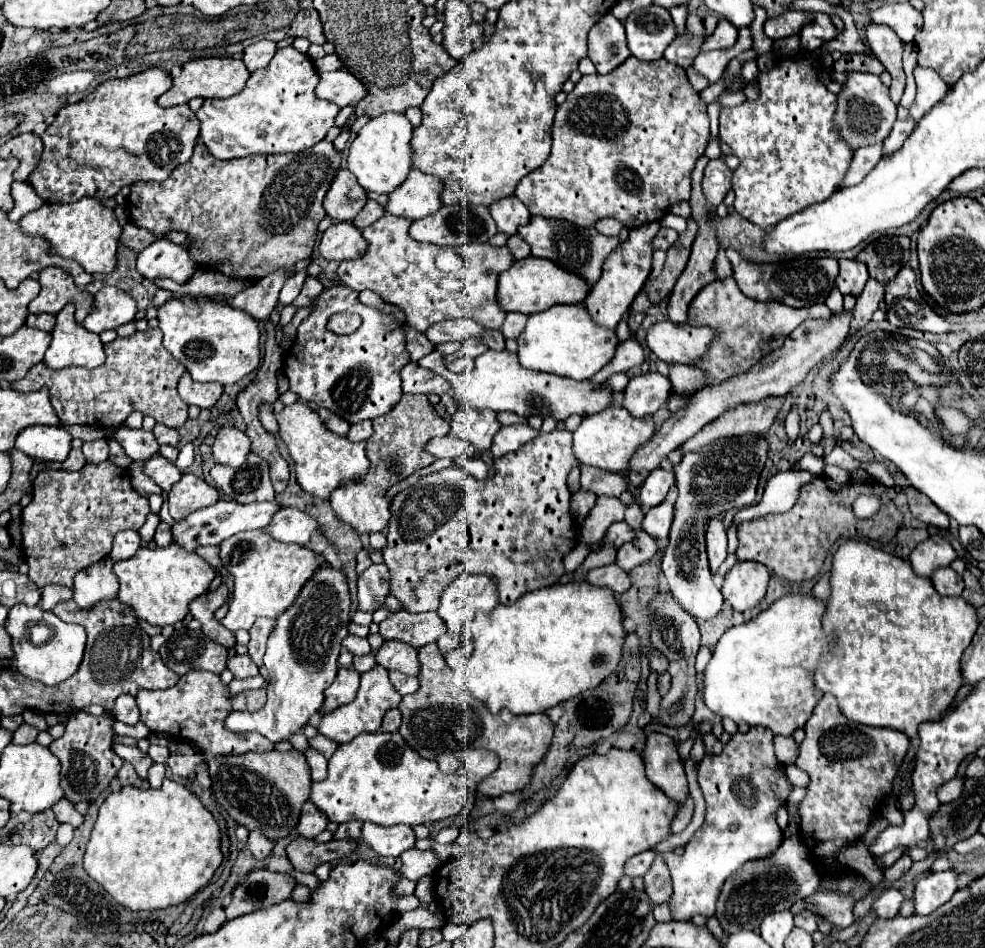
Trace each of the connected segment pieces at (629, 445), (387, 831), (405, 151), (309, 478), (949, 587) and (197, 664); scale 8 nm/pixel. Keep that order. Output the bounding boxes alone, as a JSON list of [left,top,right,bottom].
[[574,407,655,473],[362,823,416,857],[348,113,414,195],[276,401,370,499],[932,567,964,595],[160,627,228,675]]

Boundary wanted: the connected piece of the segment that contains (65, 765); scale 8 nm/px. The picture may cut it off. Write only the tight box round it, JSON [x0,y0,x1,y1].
[50,713,124,803]

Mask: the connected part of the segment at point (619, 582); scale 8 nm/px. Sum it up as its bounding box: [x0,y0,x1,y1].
[586,563,632,595]

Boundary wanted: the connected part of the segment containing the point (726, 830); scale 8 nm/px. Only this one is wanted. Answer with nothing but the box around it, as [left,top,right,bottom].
[664,727,794,921]

